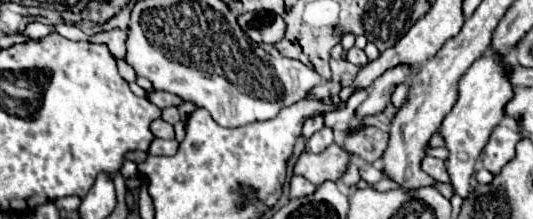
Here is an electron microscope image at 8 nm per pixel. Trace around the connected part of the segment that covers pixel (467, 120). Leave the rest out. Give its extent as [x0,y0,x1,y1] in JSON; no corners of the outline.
[440,52,514,198]

